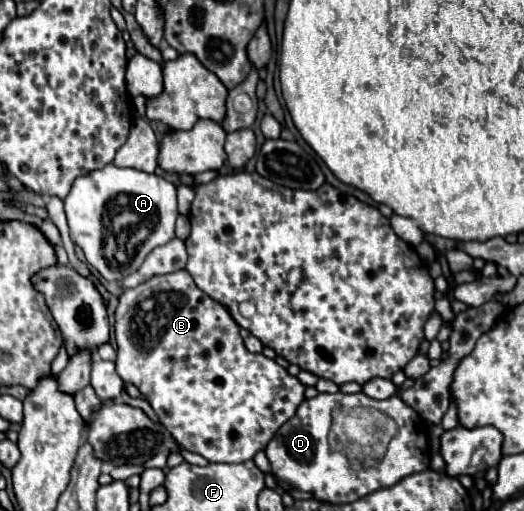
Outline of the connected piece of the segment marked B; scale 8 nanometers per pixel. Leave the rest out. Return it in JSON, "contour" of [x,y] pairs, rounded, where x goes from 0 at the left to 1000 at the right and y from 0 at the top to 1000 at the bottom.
{"contour":[[[349,526],[349,530],[334,530],[334,534],[319,534],[319,538],[300,538],[288,542],[284,550],[242,566],[231,573],[227,581],[227,597],[219,609],[219,663],[223,663],[223,730],[231,734],[235,746],[254,750],[269,773],[288,789],[288,796],[296,800],[296,808],[303,812],[303,824],[311,828],[311,836],[330,851],[330,859],[357,883],[380,886],[387,890],[395,902],[414,902],[414,906],[464,906],[487,894],[490,883],[502,883],[510,875],[510,867],[521,859],[521,851],[529,847],[529,840],[552,824],[567,796],[574,793],[574,785],[582,781],[582,753],[548,730],[548,722],[540,722],[536,714],[529,714],[521,703],[510,703],[502,691],[475,691],[471,679],[464,675],[464,663],[456,656],[456,636],[448,632],[448,624],[437,616],[437,609],[406,589],[403,581],[395,581],[365,546],[365,538]]]}

